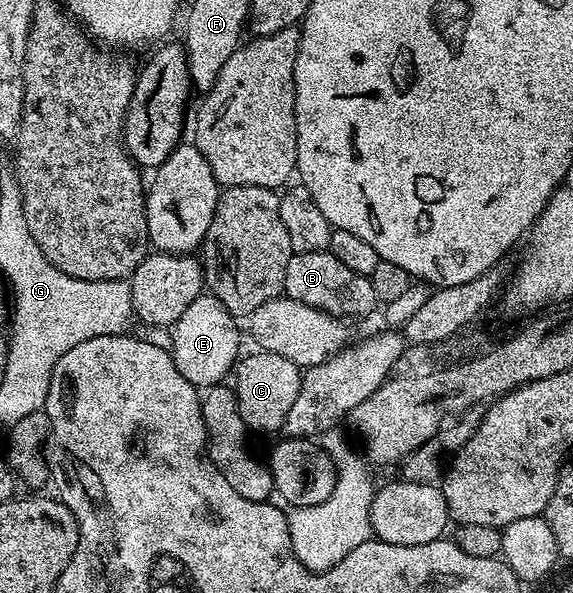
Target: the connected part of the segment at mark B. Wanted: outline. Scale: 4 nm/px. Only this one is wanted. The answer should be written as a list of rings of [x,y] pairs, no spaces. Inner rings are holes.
[[[328,250],[303,252],[294,254],[287,260],[287,276],[285,277],[284,297],[299,300],[299,304],[307,304],[311,308],[319,308],[328,314],[335,314],[342,320],[361,318],[379,306],[375,296],[375,288],[371,288],[368,277],[351,272],[347,264],[335,260]]]

